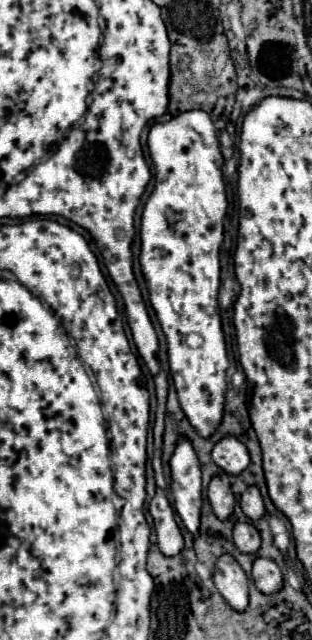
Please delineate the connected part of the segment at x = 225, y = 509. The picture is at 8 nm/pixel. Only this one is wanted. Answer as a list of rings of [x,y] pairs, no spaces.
[[[221,477],[211,479],[209,489],[207,489],[207,497],[209,497],[209,503],[213,507],[213,513],[219,519],[225,521],[231,517],[233,507],[235,507],[235,495],[233,495],[231,487]]]

